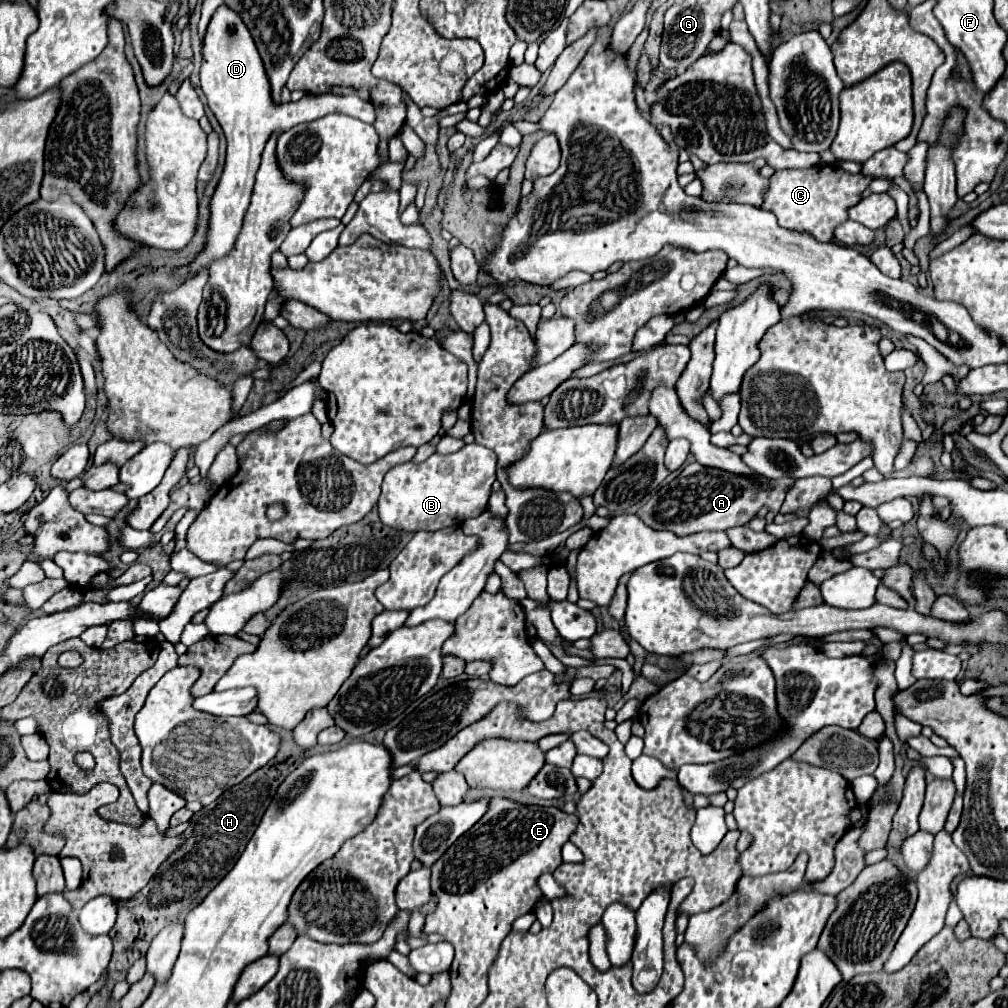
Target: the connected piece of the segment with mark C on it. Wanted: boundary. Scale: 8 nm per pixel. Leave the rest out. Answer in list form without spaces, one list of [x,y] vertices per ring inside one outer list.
[[[820,165],[820,167],[810,167],[810,169],[780,169],[770,177],[770,189],[766,193],[762,209],[774,213],[780,227],[784,229],[810,233],[818,241],[832,241],[832,231],[848,219],[848,209],[854,207],[862,199],[862,193],[870,185],[870,181],[872,179],[864,175],[846,173],[836,165]]]

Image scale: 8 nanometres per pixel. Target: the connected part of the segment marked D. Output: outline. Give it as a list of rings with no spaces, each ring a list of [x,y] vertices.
[[[220,5],[208,23],[204,43],[202,43],[200,81],[202,81],[202,91],[208,99],[210,111],[216,115],[220,127],[224,129],[228,151],[226,151],[226,167],[210,205],[208,243],[192,265],[178,269],[176,275],[182,277],[182,281],[186,281],[184,279],[186,273],[196,273],[198,269],[208,267],[212,261],[220,259],[220,255],[226,255],[230,251],[232,243],[236,241],[236,231],[240,231],[244,211],[248,209],[248,203],[250,203],[254,175],[260,165],[260,155],[274,131],[282,133],[292,129],[294,125],[320,119],[328,113],[346,113],[364,123],[376,121],[376,111],[372,103],[362,101],[356,95],[346,95],[346,97],[328,95],[328,93],[304,95],[304,99],[296,103],[276,105],[270,97],[268,77],[264,77],[264,65],[260,63],[260,55],[256,51],[256,45],[252,43],[252,35],[248,27],[244,25],[244,21],[240,19],[240,15],[236,15],[236,11],[232,11],[226,5]]]

